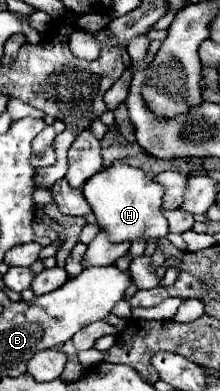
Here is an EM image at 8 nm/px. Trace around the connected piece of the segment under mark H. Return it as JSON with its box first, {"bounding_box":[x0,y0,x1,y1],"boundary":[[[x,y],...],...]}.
{"bounding_box":[83,161,169,243],"boundary":[[[119,161],[113,167],[103,169],[83,185],[83,195],[91,205],[91,211],[97,217],[99,227],[105,229],[105,233],[109,235],[109,239],[113,239],[113,243],[159,241],[169,233],[167,219],[163,217],[161,211],[163,187],[147,179],[145,173],[135,167],[129,167]]]}

